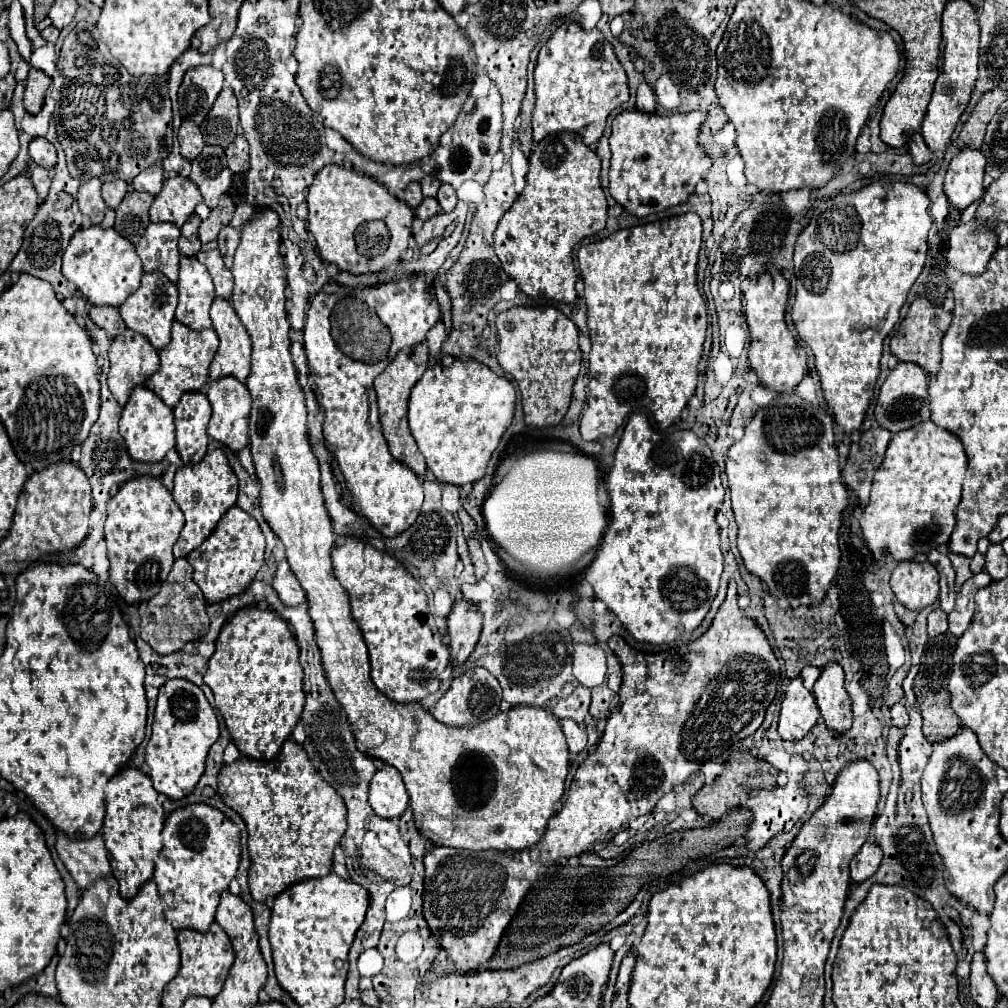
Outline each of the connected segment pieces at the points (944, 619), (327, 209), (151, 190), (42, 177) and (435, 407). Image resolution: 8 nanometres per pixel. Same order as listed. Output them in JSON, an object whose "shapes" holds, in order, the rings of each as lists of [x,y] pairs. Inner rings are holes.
{"shapes":[[[[936,608],[928,616],[928,636],[934,638],[938,634],[944,634],[946,630],[948,630],[948,616],[940,608]]],[[[326,166],[320,170],[308,190],[308,232],[314,236],[318,254],[326,264],[336,264],[338,270],[350,272],[354,276],[380,274],[388,270],[392,264],[402,260],[404,250],[412,238],[412,220],[414,212],[406,202],[390,196],[388,190],[370,176],[358,174],[354,170],[346,170],[342,166]]],[[[154,164],[154,166],[148,166],[144,172],[140,172],[132,180],[132,188],[156,196],[160,192],[160,188],[162,188],[162,182],[164,182],[164,170],[162,170],[162,166]]],[[[32,166],[30,170],[30,178],[34,182],[34,188],[38,192],[40,202],[48,196],[48,188],[50,188],[50,170],[42,168],[42,166]]],[[[454,360],[452,366],[430,366],[412,388],[408,402],[410,432],[438,482],[464,486],[478,482],[488,468],[502,434],[512,422],[514,386],[476,360]]]]}

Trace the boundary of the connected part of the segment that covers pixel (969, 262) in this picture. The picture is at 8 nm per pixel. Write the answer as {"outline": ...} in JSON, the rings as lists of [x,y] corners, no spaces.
{"outline":[[[972,218],[950,232],[948,264],[962,274],[982,274],[992,252],[998,248],[996,232]]]}

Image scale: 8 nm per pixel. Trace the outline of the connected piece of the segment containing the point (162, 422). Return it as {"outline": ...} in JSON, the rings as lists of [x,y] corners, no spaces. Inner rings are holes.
{"outline":[[[136,386],[124,406],[124,412],[120,418],[120,434],[126,440],[126,448],[128,448],[130,458],[142,460],[142,462],[158,462],[176,444],[172,408],[168,408],[160,400],[160,396],[156,396],[146,386]]]}

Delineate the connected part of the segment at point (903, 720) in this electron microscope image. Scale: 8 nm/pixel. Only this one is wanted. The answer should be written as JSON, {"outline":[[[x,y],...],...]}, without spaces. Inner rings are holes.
{"outline":[[[904,702],[894,704],[890,716],[892,716],[892,724],[894,724],[894,726],[898,726],[898,728],[906,728],[906,726],[908,726],[908,712],[906,712],[906,708],[904,708]]]}

